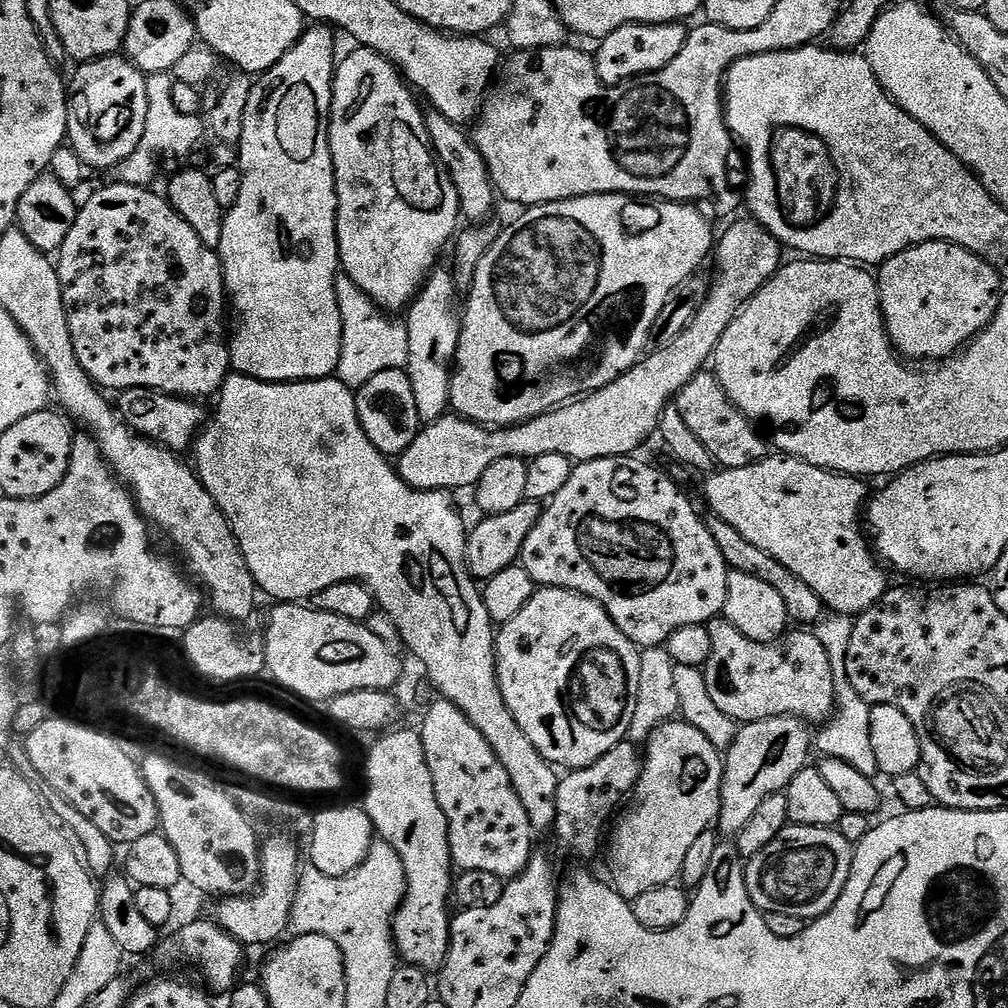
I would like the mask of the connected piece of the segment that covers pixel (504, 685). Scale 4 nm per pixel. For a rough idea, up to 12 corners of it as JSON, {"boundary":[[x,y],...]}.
{"boundary":[[541,587],[496,632],[522,734],[564,770],[627,737],[641,649]]}

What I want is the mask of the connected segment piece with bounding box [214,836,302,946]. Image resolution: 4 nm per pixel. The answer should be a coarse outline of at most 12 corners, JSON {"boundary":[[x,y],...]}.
{"boundary":[[264,840],[260,883],[219,901],[240,944],[275,945],[288,931],[302,852]]}

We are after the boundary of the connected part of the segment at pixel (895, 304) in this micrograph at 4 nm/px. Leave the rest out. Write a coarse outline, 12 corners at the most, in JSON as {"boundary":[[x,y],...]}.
{"boundary":[[944,240],[878,268],[901,357],[943,362],[994,318],[1002,281]]}

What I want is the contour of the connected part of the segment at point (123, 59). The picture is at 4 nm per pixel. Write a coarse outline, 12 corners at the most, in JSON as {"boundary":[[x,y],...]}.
{"boundary":[[124,54],[81,63],[67,143],[89,170],[142,142],[148,76]]}

